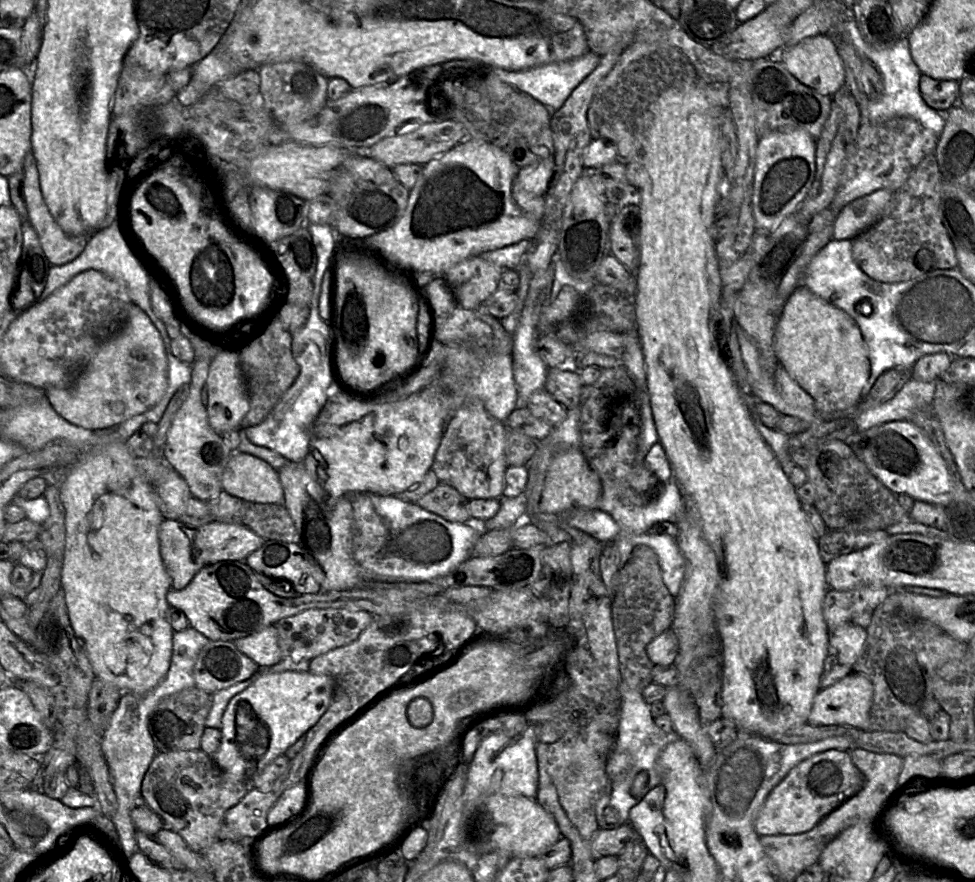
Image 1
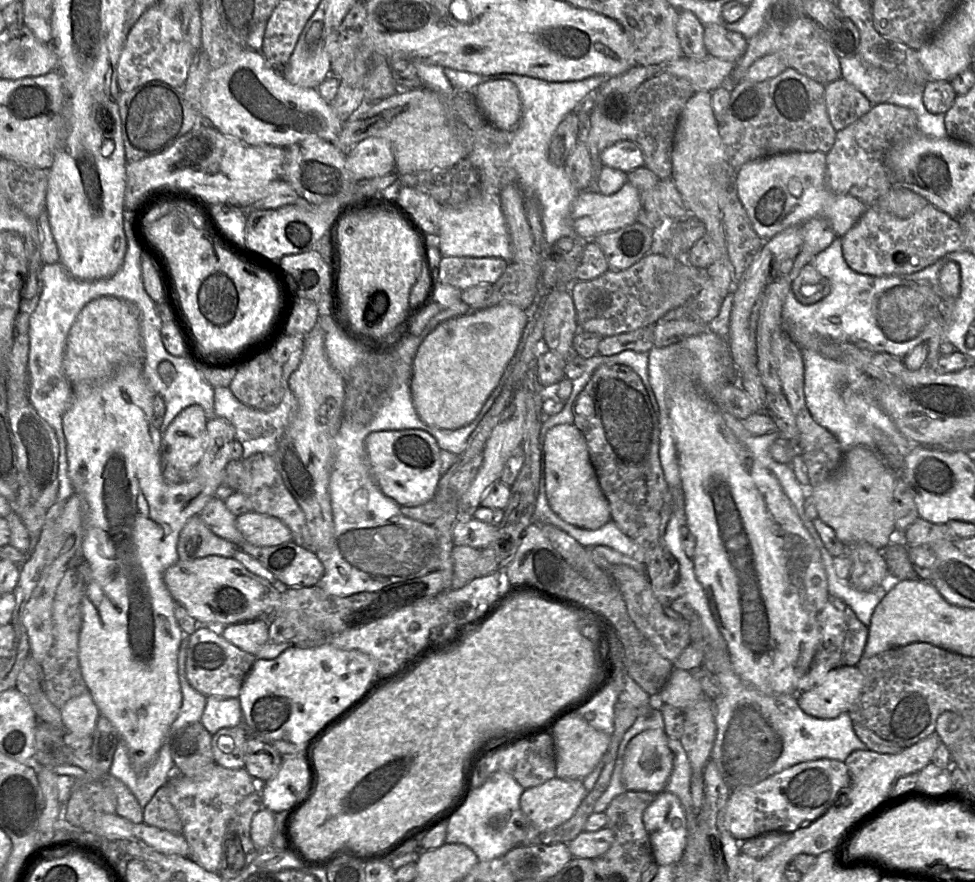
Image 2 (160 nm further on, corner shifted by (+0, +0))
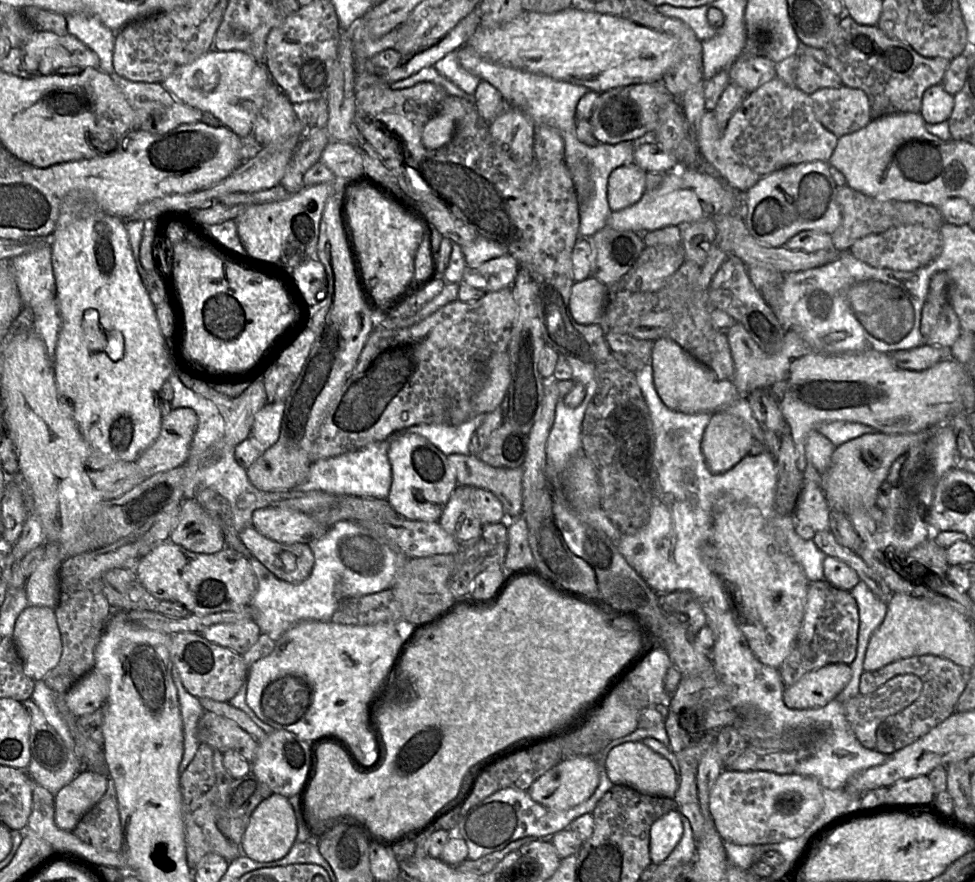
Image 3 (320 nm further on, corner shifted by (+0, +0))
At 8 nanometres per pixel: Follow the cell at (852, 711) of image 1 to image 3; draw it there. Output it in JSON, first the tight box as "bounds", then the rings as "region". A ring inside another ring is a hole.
{"bounds":[783,663,852,709],"region":[[[833,663],[804,674],[796,683],[786,686],[783,701],[786,706],[794,709],[812,709],[827,705],[834,700],[847,686],[852,677],[850,665]]]}

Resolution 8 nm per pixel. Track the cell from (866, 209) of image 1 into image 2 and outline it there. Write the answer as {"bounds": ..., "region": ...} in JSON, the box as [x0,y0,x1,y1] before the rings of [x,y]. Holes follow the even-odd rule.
{"bounds":[735,152,869,241],"region":[[[786,152],[749,161],[738,169],[735,187],[752,228],[765,241],[814,217],[825,218],[841,238],[869,207],[854,196],[836,194],[829,189],[826,154],[822,152]]]}

